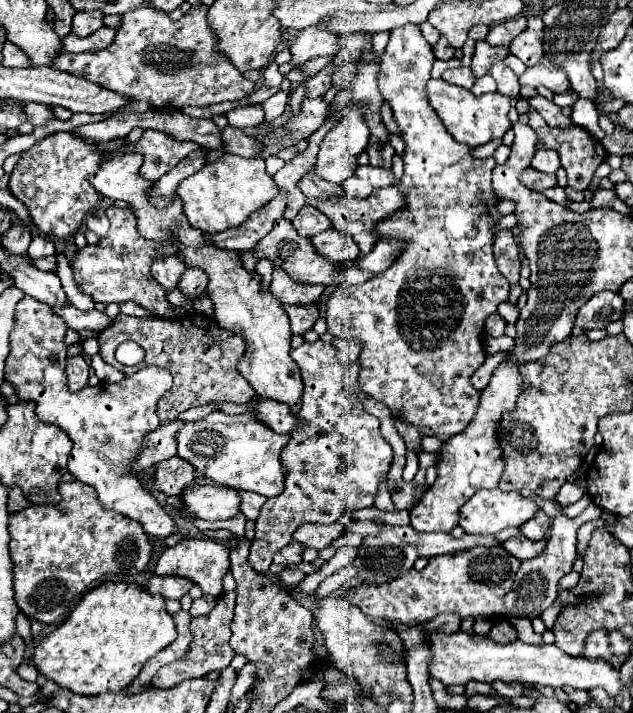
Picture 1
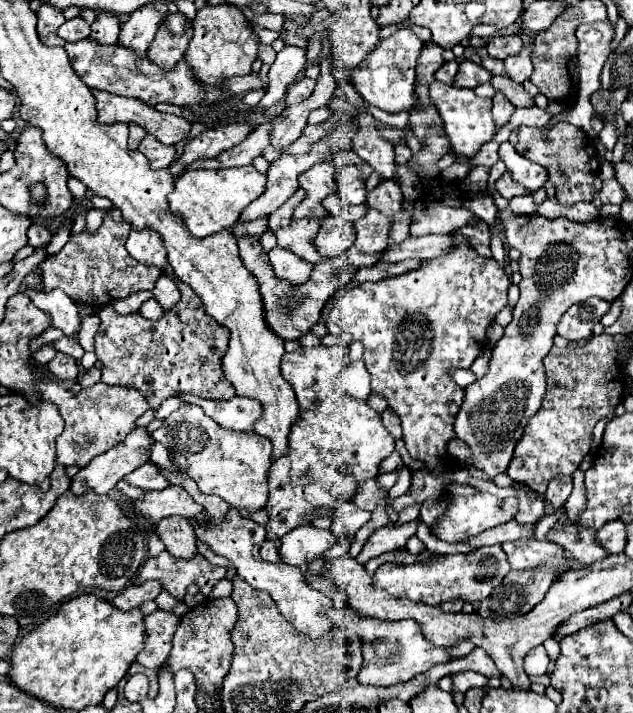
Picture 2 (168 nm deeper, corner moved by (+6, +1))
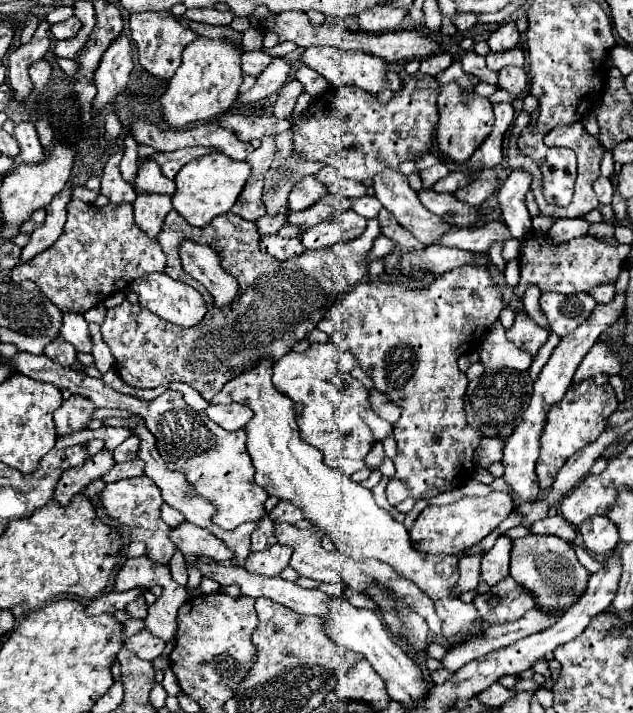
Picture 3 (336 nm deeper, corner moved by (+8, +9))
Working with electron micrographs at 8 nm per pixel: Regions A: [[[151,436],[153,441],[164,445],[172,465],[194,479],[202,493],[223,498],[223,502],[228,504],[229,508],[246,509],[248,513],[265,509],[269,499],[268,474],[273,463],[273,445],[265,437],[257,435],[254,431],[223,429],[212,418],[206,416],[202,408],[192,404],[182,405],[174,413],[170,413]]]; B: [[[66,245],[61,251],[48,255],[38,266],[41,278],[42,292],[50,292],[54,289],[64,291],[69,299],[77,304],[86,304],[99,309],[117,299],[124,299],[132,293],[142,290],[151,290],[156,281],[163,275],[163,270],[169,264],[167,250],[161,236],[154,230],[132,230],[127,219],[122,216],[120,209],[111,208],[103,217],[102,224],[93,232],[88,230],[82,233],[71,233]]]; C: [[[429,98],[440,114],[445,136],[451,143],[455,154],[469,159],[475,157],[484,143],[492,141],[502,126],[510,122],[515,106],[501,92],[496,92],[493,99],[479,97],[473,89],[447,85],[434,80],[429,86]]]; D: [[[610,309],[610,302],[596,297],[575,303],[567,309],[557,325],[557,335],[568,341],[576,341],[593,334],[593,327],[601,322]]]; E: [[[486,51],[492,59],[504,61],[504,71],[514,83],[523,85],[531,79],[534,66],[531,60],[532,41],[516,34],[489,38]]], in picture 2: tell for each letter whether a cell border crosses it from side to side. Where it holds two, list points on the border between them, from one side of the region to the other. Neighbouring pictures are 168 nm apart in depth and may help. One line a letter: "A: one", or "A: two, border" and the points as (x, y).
A: one
B: two, border (131, 229), (124, 244), (127, 252), (137, 261), (157, 266), (162, 270)
C: two, border (492, 99), (491, 114), (497, 131)
D: one
E: two, border (525, 41), (517, 54), (507, 56), (503, 60)

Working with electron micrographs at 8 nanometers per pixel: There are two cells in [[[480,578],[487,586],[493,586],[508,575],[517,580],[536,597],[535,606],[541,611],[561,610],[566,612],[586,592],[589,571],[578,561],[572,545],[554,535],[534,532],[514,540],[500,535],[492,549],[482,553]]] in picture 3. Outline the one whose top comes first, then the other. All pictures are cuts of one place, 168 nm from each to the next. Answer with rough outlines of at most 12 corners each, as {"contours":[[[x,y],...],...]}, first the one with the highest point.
{"contours":[[[534,532],[511,540],[509,575],[541,611],[566,612],[589,571],[572,545]],[[500,535],[479,570],[493,586],[509,575],[511,540]]]}

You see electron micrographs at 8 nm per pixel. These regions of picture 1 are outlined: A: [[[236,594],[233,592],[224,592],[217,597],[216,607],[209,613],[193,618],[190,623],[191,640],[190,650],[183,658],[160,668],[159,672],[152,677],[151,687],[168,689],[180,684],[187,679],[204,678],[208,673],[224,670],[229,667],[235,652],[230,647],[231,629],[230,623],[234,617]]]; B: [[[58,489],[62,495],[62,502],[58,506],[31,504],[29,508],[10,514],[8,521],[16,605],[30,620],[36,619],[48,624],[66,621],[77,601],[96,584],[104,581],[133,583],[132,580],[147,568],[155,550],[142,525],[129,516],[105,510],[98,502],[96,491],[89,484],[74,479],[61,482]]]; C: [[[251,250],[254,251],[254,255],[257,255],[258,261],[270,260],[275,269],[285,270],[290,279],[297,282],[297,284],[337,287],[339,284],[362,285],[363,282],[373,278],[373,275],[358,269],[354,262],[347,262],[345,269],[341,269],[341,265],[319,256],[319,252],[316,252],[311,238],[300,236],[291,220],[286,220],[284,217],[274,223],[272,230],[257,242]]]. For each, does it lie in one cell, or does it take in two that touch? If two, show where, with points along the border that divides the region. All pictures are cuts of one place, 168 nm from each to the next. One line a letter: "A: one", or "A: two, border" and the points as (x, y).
A: one
B: one
C: one

